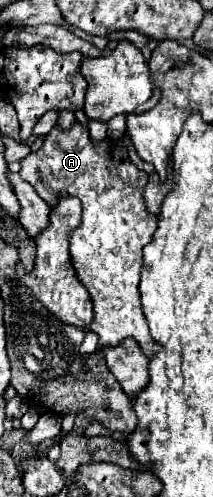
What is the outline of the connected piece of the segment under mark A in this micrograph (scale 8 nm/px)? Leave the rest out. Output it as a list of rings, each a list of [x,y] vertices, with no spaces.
[[[74,122],[74,126],[68,132],[62,132],[58,126],[54,126],[52,132],[44,138],[42,148],[38,152],[28,154],[24,160],[20,160],[20,164],[22,164],[20,176],[26,182],[30,182],[34,190],[50,206],[56,206],[58,196],[62,192],[68,196],[76,196],[82,202],[82,224],[72,234],[70,254],[72,254],[72,264],[76,268],[76,274],[86,284],[94,302],[94,318],[88,324],[88,330],[98,334],[98,350],[106,346],[118,346],[122,340],[132,338],[140,344],[144,356],[152,358],[158,352],[158,344],[152,340],[148,332],[148,324],[142,314],[140,292],[138,292],[138,280],[142,270],[142,248],[152,242],[152,236],[158,228],[158,218],[148,214],[144,202],[144,188],[148,182],[148,174],[138,170],[132,164],[122,140],[106,138],[104,142],[94,144],[90,140],[88,130],[78,122]]]

